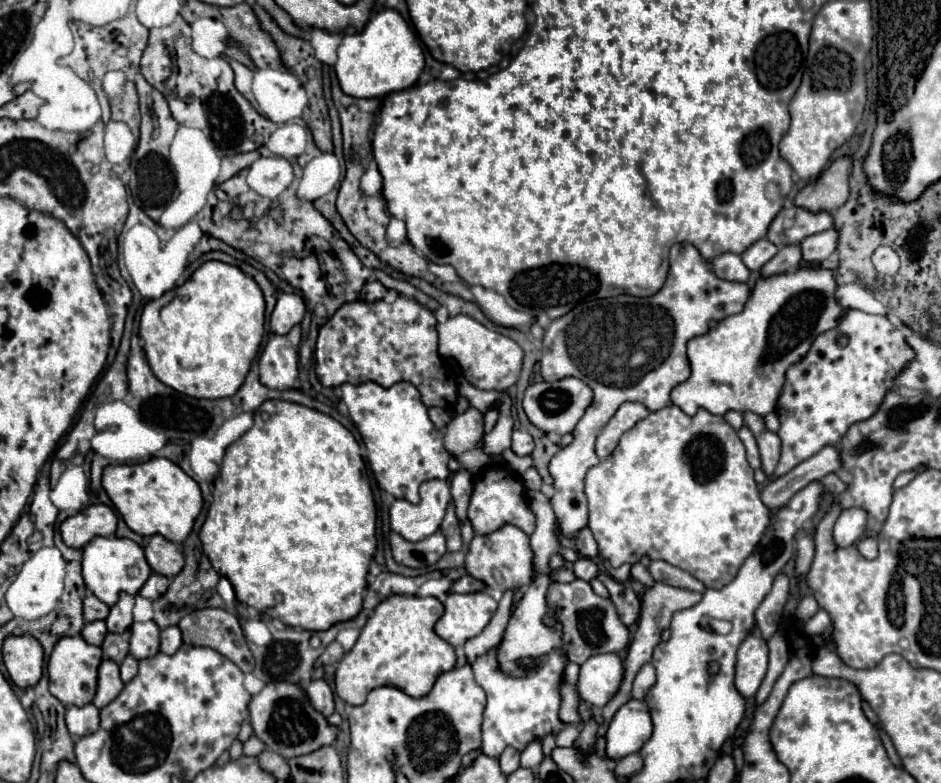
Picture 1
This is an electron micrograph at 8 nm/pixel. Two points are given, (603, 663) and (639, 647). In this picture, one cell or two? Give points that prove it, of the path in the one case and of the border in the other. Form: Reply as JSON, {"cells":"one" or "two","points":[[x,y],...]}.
{"cells":"two","points":[[601,709],[614,698],[622,685],[625,674],[624,656]]}

